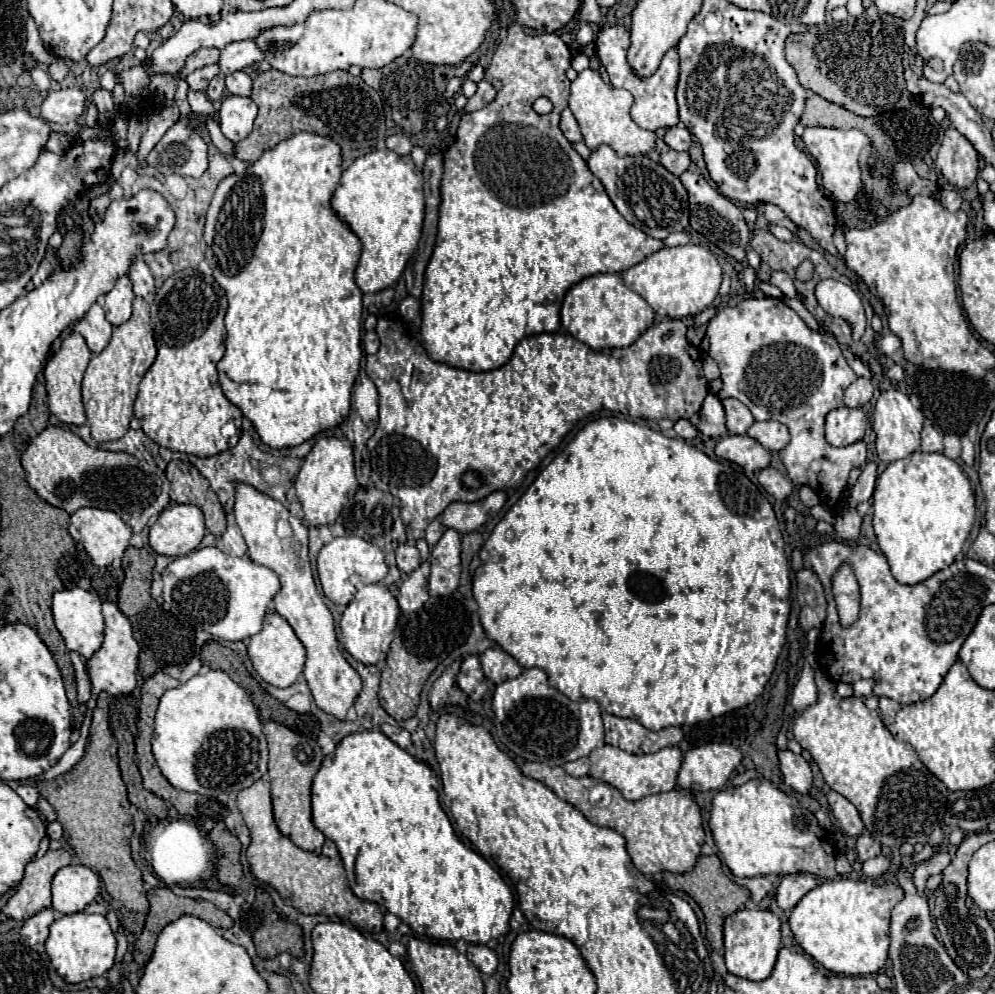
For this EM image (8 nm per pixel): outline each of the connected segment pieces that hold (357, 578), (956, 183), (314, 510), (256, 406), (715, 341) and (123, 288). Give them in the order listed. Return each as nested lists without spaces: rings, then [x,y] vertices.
[[[337,537],[331,543],[323,545],[323,549],[319,551],[317,571],[319,571],[319,581],[321,581],[325,597],[331,599],[333,603],[347,605],[347,603],[351,603],[359,583],[367,585],[367,583],[383,581],[389,567],[385,563],[383,551],[379,547],[375,547],[373,543],[369,543],[361,537]]]
[[[947,129],[937,153],[935,167],[957,189],[967,189],[979,173],[979,155],[973,145],[955,129]]]
[[[321,437],[313,445],[311,453],[305,457],[303,467],[295,479],[295,491],[301,501],[305,523],[311,527],[331,525],[339,517],[343,505],[357,491],[357,479],[353,469],[353,447],[347,439],[339,437]]]
[[[299,133],[291,139],[285,139],[283,143],[277,143],[275,149],[265,151],[259,161],[247,167],[245,177],[227,177],[223,183],[219,183],[215,197],[211,201],[211,207],[207,211],[207,223],[203,239],[207,243],[205,259],[213,269],[215,281],[225,289],[229,309],[225,315],[225,327],[227,327],[227,349],[223,359],[217,363],[219,371],[219,385],[225,393],[225,397],[241,409],[241,413],[253,423],[257,429],[261,441],[267,447],[283,449],[283,447],[295,447],[317,433],[323,433],[331,427],[341,425],[349,419],[351,409],[351,389],[355,385],[355,379],[359,375],[359,361],[361,361],[361,297],[363,293],[355,285],[355,269],[361,257],[361,241],[359,237],[335,215],[331,209],[331,197],[333,191],[341,179],[341,147],[333,143],[327,137],[311,135],[311,133]]]
[[[751,297],[735,307],[725,307],[707,323],[707,335],[711,343],[709,355],[717,361],[723,379],[723,389],[719,393],[719,399],[727,399],[727,397],[739,399],[749,407],[755,421],[773,419],[787,425],[791,433],[791,441],[777,455],[783,461],[789,479],[795,485],[809,485],[821,497],[835,501],[833,507],[839,507],[851,469],[861,467],[867,455],[867,447],[863,441],[857,441],[849,447],[833,447],[825,441],[825,433],[823,433],[825,415],[843,405],[843,391],[857,379],[853,369],[847,365],[839,343],[825,333],[811,331],[791,307],[787,307],[781,299],[771,299],[771,297],[763,297],[763,299]]]
[[[119,277],[113,289],[105,295],[105,317],[111,325],[121,325],[131,317],[131,303],[133,303],[133,289],[129,277]]]

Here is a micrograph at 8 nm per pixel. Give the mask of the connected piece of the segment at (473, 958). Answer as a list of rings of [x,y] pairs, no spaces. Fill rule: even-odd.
[[[469,943],[467,945],[467,959],[481,971],[487,975],[493,975],[497,969],[497,955],[493,949],[489,949],[487,945],[475,945]]]

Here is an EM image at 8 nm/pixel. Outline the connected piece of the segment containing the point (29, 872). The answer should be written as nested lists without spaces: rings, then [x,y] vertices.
[[[67,849],[47,851],[41,859],[27,863],[17,891],[3,905],[3,913],[15,921],[25,921],[31,915],[47,909],[51,905],[51,879],[69,863],[71,853]]]

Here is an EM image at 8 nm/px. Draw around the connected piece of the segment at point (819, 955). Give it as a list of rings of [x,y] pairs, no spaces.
[[[851,879],[825,881],[803,895],[803,899],[793,907],[789,925],[803,951],[827,971],[846,976],[875,975],[887,961],[889,917],[901,897],[903,889],[893,883],[873,885]]]

